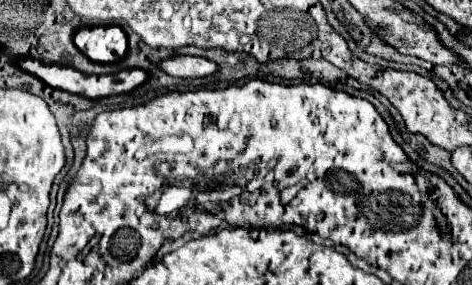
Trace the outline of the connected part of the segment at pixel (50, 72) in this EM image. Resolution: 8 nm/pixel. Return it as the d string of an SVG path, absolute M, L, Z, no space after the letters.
M23 58L19 60L19 66L27 72L39 76L43 82L47 82L51 88L67 90L85 98L105 98L105 96L117 96L135 90L141 86L149 74L145 70L123 70L119 74L107 74L107 76L89 76L75 68L63 68L63 66L45 66L39 60Z

